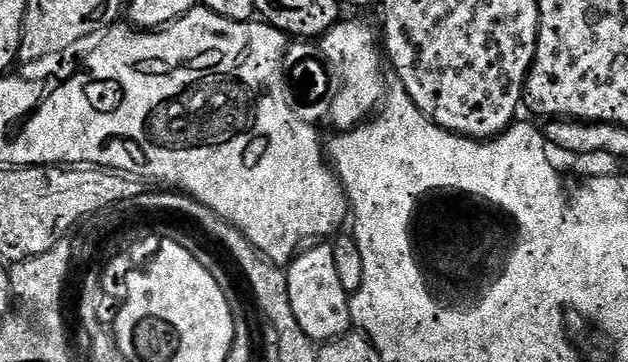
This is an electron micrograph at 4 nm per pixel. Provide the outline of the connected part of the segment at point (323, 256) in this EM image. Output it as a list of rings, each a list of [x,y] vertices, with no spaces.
[[[320,241],[301,250],[292,262],[287,264],[286,274],[294,317],[298,320],[298,325],[302,325],[306,337],[310,337],[313,343],[330,343],[353,330],[350,292],[342,289],[342,280],[339,279],[338,269],[334,266],[334,249],[331,242]]]

